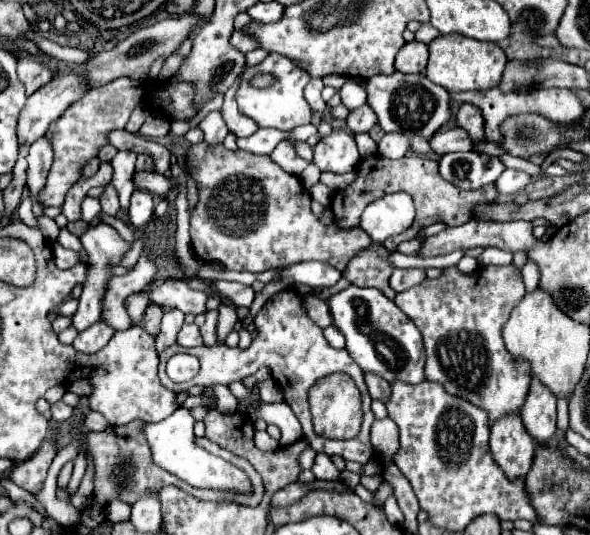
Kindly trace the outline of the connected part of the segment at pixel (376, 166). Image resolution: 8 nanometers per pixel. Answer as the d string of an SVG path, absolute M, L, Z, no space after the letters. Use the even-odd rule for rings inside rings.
M370 155L370 157L362 159L360 165L358 165L358 179L350 187L334 193L332 213L334 213L336 225L342 227L342 229L356 227L360 223L360 215L362 215L362 211L364 211L364 207L368 203L372 203L374 199L384 197L386 193L396 193L396 191L404 191L404 193L408 193L414 199L416 219L414 219L414 223L412 223L410 229L406 229L400 235L394 235L392 239L388 239L384 243L384 247L390 253L396 251L396 247L402 241L414 239L422 225L446 223L446 225L452 227L454 223L458 223L458 225L468 223L472 219L472 207L476 207L476 203L494 203L498 199L498 195L500 195L496 191L494 183L492 185L486 185L482 189L476 189L476 191L462 191L462 189L450 185L448 181L444 181L438 175L438 161L436 159L430 159L430 157L404 155L402 159L392 161L392 159L384 159L380 155Z

